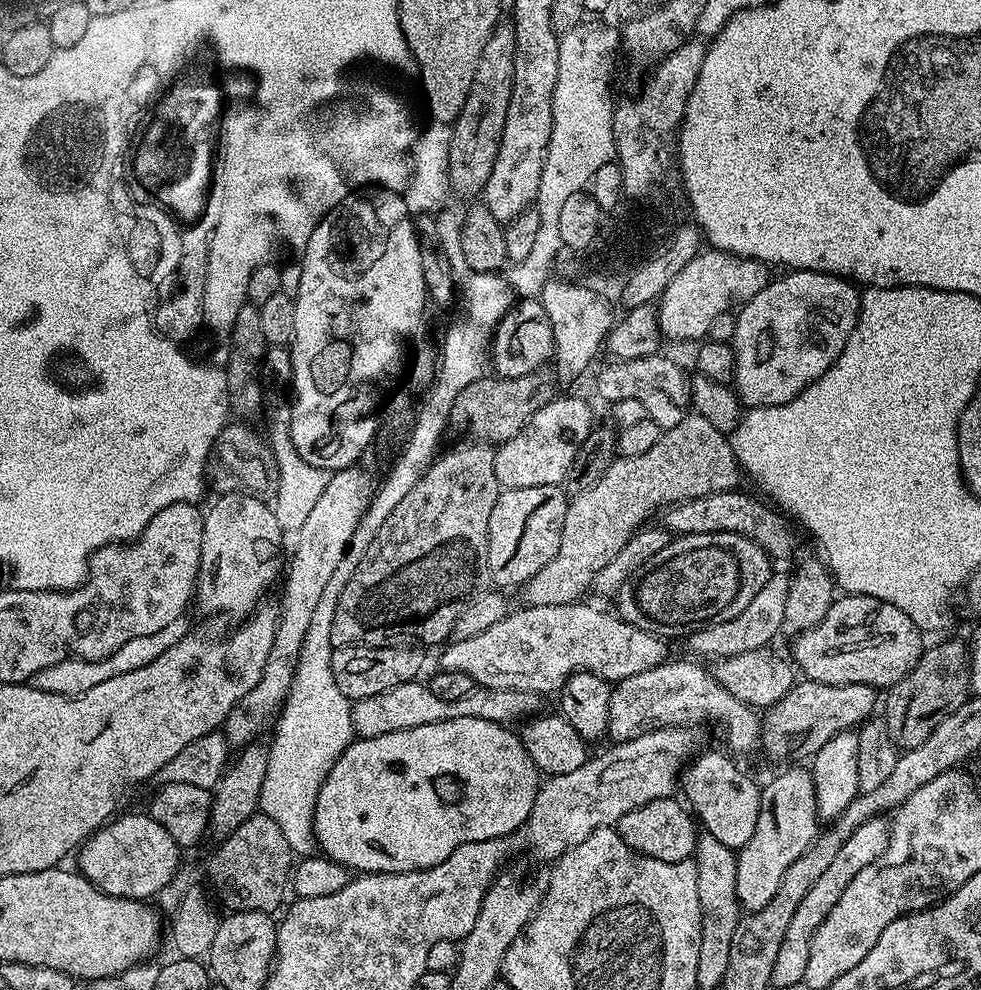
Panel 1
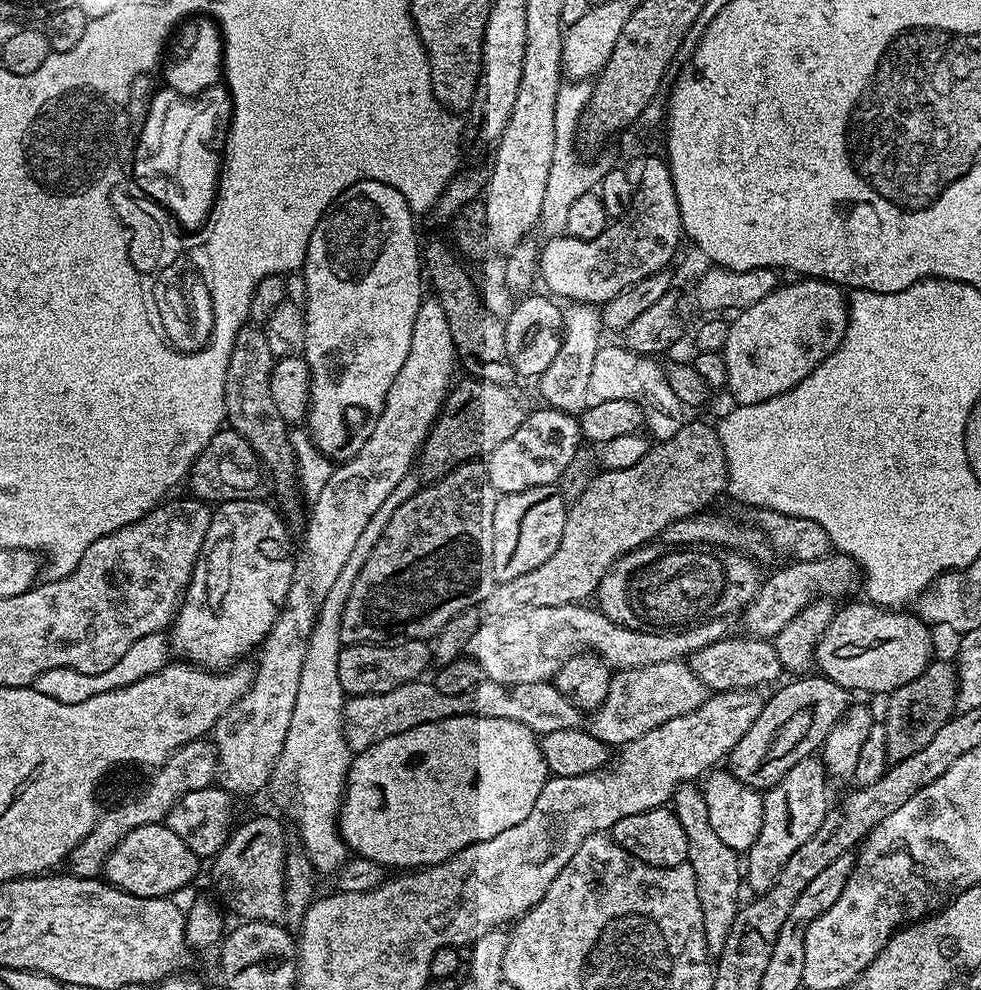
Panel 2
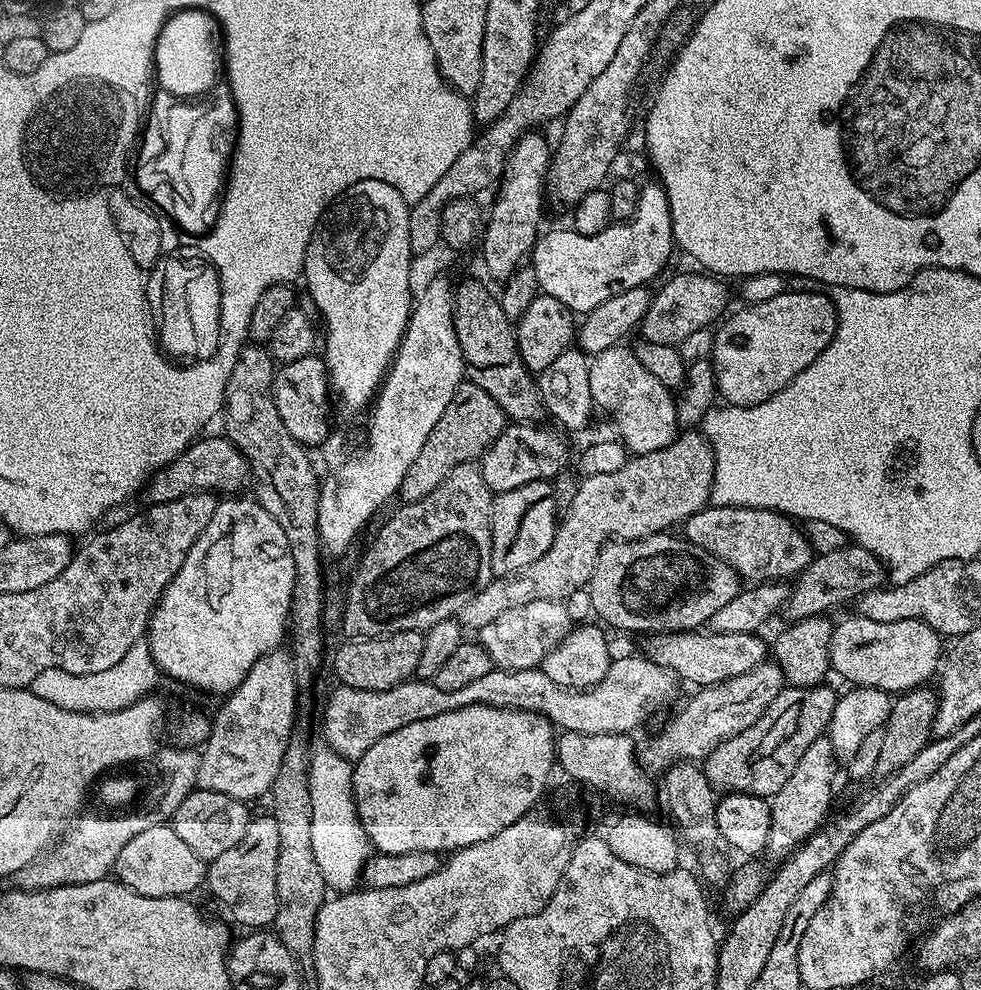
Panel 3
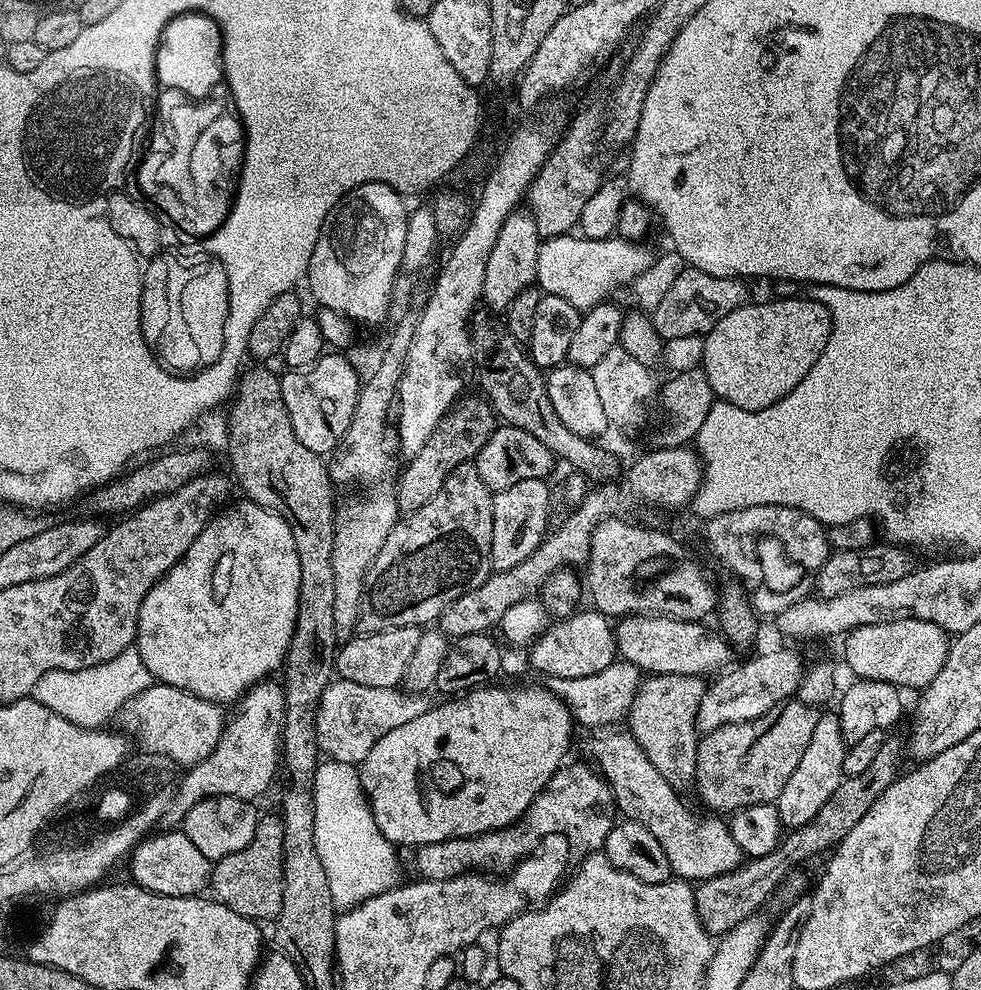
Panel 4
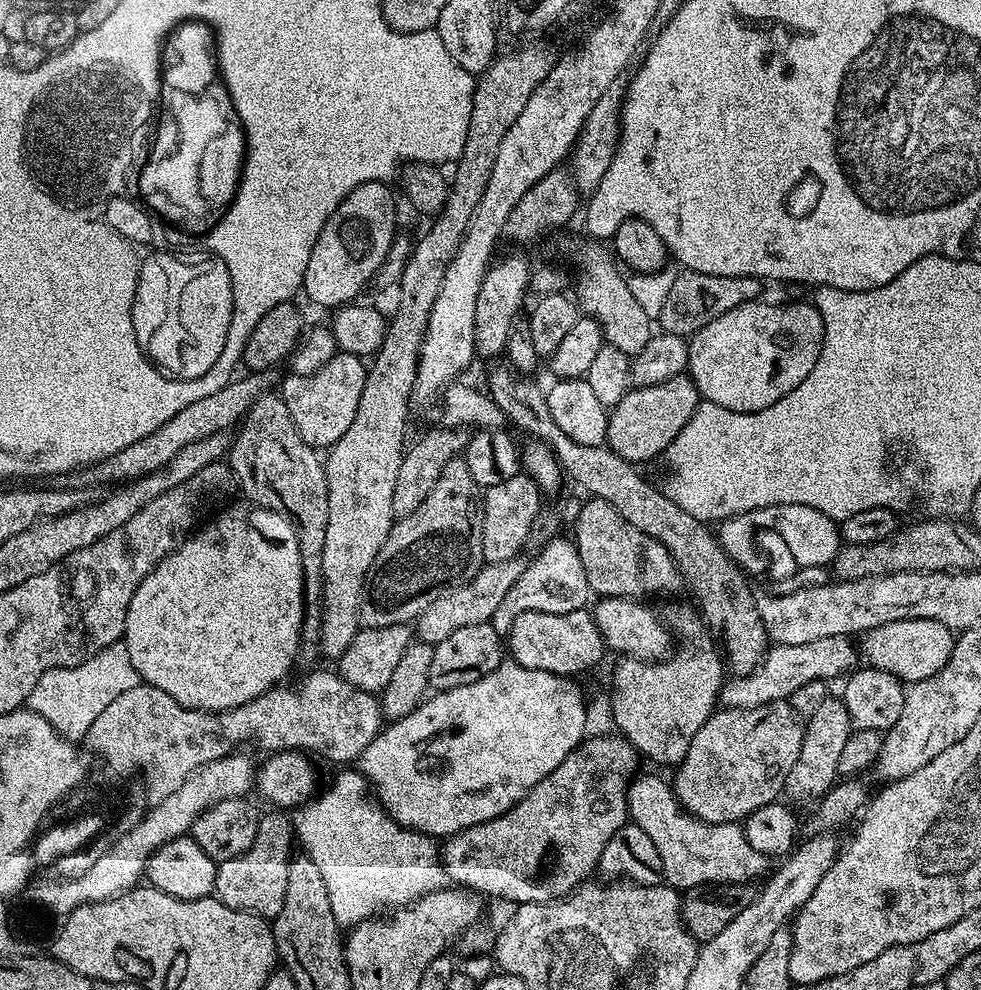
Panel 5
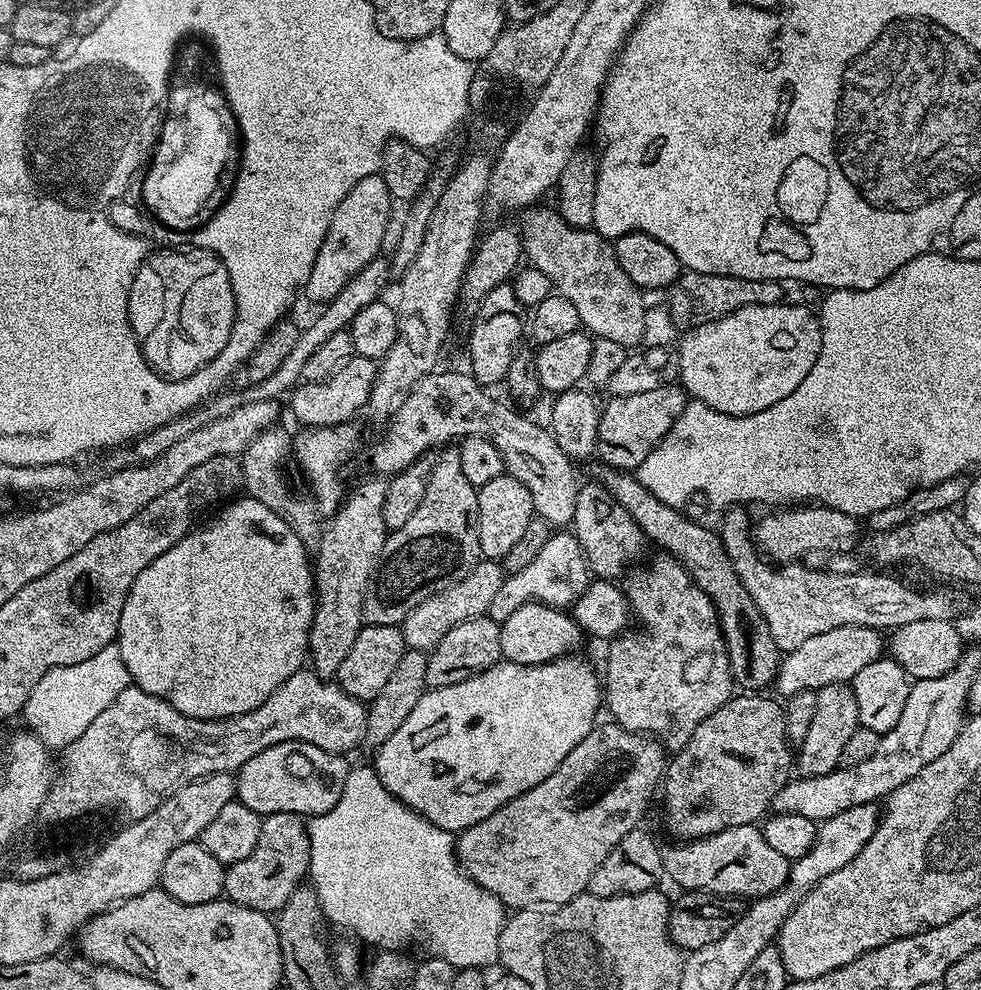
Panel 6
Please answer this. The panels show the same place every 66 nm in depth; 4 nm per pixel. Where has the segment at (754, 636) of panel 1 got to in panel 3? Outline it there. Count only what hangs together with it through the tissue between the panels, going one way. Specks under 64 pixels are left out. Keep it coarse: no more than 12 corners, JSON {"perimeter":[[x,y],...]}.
{"perimeter":[[846,546],[816,556],[791,585],[792,622],[881,587],[884,563]]}

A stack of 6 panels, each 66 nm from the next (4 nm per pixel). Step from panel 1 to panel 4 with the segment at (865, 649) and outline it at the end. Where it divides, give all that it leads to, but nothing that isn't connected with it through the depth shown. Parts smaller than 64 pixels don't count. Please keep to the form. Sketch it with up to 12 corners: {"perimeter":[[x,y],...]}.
{"perimeter":[[934,622],[858,626],[853,677],[923,690],[946,662]]}

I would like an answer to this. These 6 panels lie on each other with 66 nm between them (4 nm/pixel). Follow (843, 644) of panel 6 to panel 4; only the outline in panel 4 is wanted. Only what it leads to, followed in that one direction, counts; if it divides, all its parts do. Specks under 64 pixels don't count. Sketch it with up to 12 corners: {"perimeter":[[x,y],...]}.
{"perimeter":[[776,648],[719,673],[696,715],[701,733],[757,720],[793,699],[806,671]]}

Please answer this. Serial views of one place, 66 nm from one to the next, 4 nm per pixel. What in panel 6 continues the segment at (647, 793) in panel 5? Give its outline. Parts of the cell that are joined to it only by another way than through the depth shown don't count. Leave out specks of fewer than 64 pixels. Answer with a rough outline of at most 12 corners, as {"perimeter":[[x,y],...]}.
{"perimeter":[[756,824],[663,849],[680,890],[759,898],[790,861]]}

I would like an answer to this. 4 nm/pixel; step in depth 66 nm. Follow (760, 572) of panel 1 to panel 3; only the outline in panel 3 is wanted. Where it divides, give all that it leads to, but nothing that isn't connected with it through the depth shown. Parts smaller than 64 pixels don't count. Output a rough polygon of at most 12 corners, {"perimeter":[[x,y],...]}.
{"perimeter":[[676,534],[613,539],[586,595],[609,629],[707,625],[736,569]]}

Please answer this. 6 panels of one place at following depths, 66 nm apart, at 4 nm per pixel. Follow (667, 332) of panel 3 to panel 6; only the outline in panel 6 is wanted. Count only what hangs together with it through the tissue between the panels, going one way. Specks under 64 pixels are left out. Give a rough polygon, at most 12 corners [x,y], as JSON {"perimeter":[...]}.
{"perimeter":[[684,270],[667,293],[677,329],[785,299],[774,280]]}

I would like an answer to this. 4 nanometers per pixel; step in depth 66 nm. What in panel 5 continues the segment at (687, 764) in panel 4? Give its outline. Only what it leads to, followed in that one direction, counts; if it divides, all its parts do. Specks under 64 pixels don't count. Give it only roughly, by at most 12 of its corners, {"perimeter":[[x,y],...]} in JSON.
{"perimeter":[[672,604],[670,658],[624,658],[612,720],[678,766],[717,711],[725,661],[699,611]]}

